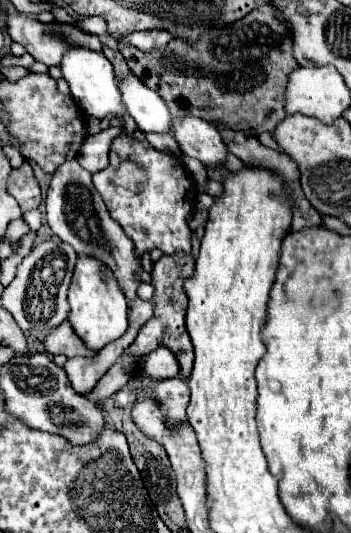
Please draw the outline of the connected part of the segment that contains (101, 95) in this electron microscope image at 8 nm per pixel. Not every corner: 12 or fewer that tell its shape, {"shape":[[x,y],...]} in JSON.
{"shape":[[69,45],[61,67],[89,117],[127,115],[113,65]]}

